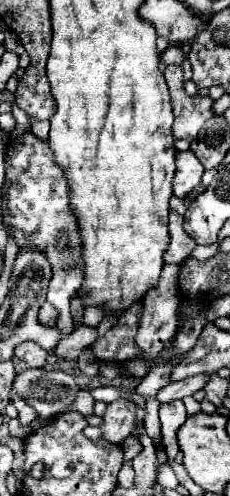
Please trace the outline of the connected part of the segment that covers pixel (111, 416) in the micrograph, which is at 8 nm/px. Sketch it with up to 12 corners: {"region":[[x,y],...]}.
{"region":[[111,402],[99,426],[103,438],[121,446],[135,428],[133,402]]}

